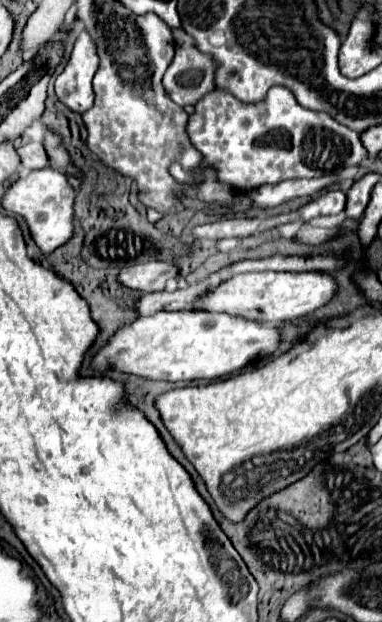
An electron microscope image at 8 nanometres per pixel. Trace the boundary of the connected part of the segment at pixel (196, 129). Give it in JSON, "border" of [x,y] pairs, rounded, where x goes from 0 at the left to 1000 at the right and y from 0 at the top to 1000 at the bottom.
{"border":[[[715,137],[688,162],[657,169],[563,140],[510,169],[484,211],[526,246],[531,268],[563,272],[568,291],[615,307],[720,297],[741,288],[846,285],[898,268],[945,265],[955,256],[955,240],[914,204],[882,198],[861,182],[788,172],[767,146],[741,137]]]}

